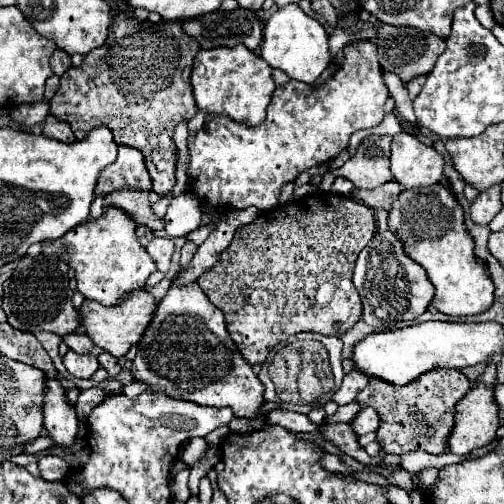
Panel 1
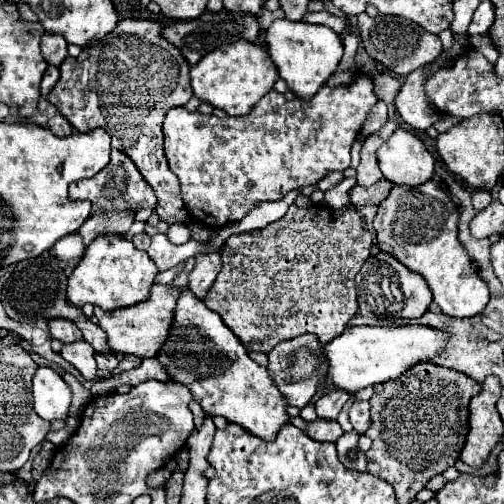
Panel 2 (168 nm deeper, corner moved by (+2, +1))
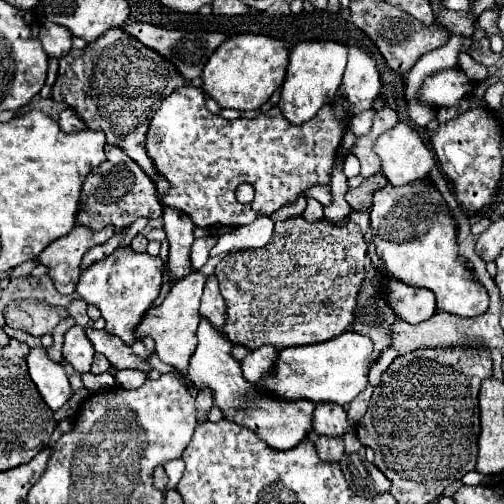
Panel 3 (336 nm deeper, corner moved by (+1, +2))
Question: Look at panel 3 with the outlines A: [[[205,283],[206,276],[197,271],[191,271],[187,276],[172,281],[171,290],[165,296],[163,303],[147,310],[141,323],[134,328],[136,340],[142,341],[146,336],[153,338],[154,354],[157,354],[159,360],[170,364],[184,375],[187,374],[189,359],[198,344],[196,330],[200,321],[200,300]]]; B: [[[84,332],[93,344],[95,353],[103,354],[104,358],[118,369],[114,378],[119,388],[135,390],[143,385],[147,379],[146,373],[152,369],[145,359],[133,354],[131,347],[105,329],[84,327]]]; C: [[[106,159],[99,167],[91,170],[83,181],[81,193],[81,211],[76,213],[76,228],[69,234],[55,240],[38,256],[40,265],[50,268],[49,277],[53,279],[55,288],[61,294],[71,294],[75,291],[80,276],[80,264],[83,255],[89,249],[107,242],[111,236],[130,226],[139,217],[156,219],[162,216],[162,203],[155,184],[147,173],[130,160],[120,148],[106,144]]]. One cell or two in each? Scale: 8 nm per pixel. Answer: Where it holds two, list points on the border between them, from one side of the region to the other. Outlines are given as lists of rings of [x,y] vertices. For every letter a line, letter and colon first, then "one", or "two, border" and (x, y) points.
A: one
B: two, border (118, 370), (128, 367), (141, 369), (145, 373)
C: two, border (76, 225), (88, 226), (98, 230), (111, 224), (116, 232)

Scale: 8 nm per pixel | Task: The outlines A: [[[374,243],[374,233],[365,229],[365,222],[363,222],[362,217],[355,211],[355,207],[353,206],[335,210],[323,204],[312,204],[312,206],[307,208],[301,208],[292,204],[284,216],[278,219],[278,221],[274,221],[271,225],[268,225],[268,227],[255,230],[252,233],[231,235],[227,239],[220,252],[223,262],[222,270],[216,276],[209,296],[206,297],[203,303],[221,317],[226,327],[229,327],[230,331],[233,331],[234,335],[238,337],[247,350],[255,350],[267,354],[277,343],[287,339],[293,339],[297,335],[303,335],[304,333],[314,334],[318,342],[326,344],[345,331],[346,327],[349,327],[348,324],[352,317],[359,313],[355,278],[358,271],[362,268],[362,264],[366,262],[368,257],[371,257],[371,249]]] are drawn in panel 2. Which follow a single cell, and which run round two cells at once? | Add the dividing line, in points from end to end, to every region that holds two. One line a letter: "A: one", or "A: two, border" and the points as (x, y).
A: one

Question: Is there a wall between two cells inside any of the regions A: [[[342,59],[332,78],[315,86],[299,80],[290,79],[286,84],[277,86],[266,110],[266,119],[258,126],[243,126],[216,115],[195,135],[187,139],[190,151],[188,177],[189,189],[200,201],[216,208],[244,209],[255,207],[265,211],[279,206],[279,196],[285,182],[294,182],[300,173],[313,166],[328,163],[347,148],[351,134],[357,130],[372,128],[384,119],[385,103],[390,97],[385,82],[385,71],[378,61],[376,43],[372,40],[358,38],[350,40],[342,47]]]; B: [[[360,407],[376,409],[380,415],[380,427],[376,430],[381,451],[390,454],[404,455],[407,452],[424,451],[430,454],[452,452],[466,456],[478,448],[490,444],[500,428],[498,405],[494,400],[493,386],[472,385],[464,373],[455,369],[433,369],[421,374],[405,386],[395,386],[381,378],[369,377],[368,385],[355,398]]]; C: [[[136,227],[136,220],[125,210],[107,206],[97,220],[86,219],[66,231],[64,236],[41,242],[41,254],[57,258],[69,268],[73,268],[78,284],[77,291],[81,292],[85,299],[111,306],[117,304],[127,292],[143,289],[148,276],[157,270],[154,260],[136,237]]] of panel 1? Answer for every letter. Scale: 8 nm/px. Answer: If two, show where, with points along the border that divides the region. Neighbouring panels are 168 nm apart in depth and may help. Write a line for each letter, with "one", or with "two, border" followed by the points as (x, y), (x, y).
A: one
B: two, border (472, 385), (454, 406), (452, 426), (446, 439), (447, 450)
C: one

